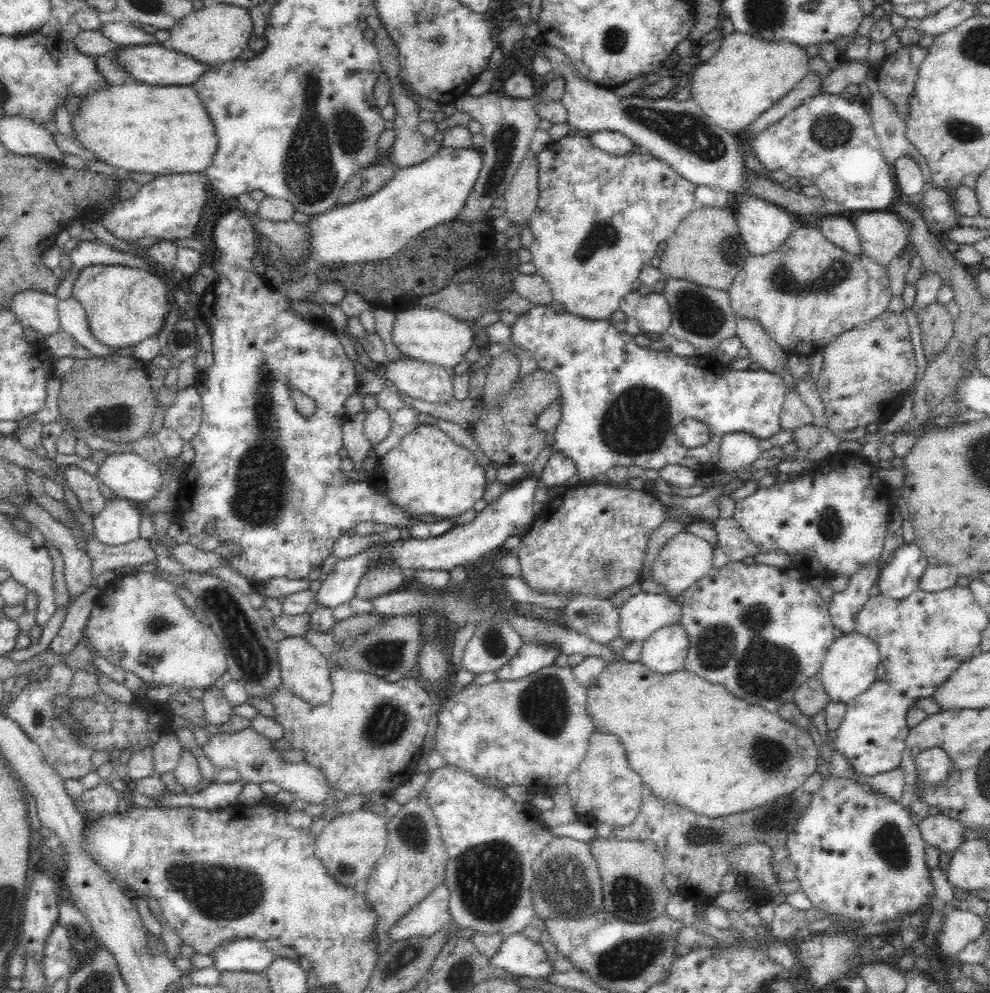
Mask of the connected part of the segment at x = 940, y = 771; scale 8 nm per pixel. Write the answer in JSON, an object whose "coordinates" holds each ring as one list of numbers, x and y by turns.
{"coordinates":[[940,747,922,750,915,758,916,772,922,783,944,782,952,770,952,761]]}

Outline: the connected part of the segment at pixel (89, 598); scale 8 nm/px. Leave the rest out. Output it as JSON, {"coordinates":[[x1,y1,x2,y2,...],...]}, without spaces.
{"coordinates":[[88,587,82,595,74,599,62,626,49,645,56,654,68,654,80,641,80,634,100,593,98,587]]}

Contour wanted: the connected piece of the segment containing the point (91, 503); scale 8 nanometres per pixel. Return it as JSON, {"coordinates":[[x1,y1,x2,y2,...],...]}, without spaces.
{"coordinates":[[76,466,62,467,62,472,68,487,76,493,76,497,86,512,96,515,107,505,99,492,100,483,96,476,91,476]]}

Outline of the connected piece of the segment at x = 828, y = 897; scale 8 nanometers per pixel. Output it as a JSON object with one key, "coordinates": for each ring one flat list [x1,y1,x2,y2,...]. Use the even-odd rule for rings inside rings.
{"coordinates":[[828,776,823,781,822,786,812,797,812,802,809,802,808,808,796,819,796,822,793,822,791,830,788,833,787,847,789,850,788,857,797,866,797,881,800,884,802,892,808,896,814,908,830,915,836,915,836,917,862,921,864,924,870,922,883,923,890,919,904,920,906,916,912,915,914,912,928,906,935,894,932,880,930,880,932,872,926,867,926,862,924,861,926,843,924,843,922,835,920,835,919,825,916,820,908,817,908,813,902,807,902,803,896,803,892,799,886,799,884,795,872,793,870,789,854,783,852,779]]}

